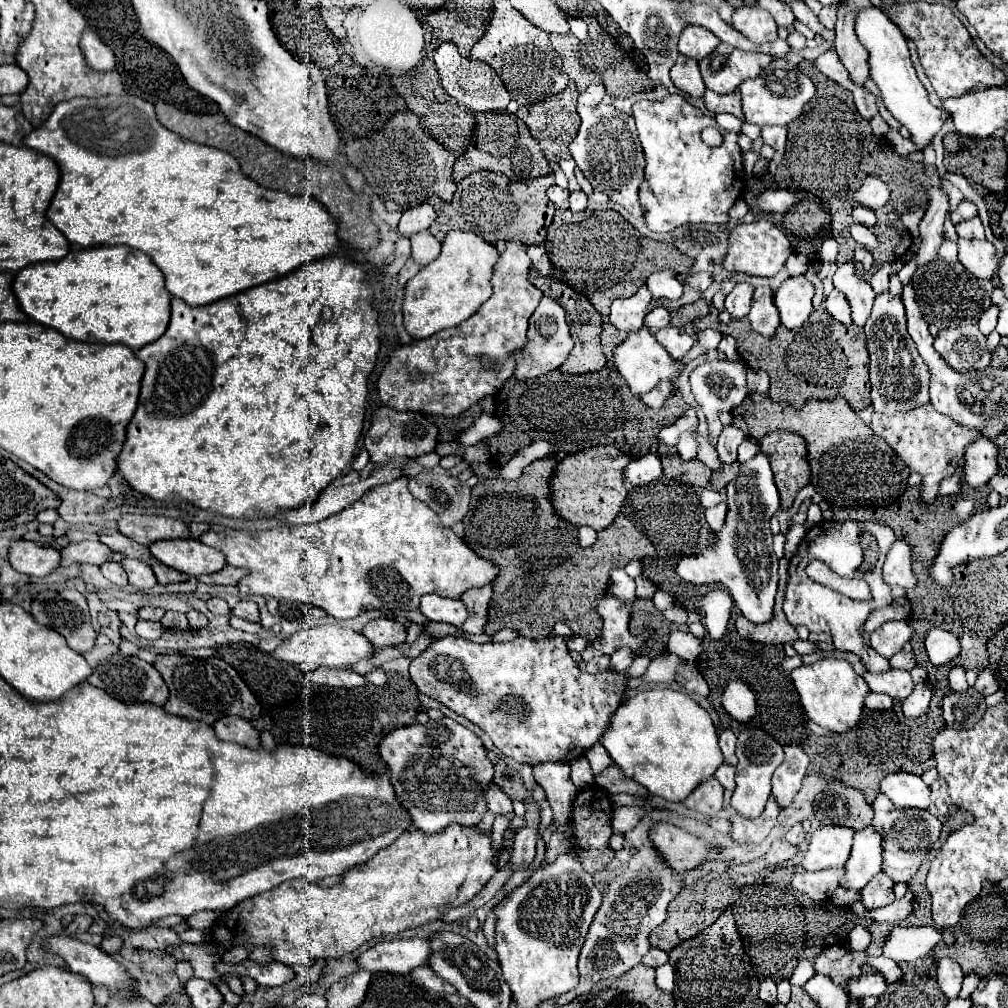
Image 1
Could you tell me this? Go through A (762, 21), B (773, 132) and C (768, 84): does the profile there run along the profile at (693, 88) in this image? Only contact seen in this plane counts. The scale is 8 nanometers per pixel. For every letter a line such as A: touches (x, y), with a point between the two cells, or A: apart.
A: apart
B: apart
C: apart

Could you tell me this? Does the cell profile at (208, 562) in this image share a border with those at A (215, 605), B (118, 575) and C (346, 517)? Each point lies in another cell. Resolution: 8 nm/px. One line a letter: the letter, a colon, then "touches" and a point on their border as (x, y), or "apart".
A: apart
B: apart
C: touches (214, 548)

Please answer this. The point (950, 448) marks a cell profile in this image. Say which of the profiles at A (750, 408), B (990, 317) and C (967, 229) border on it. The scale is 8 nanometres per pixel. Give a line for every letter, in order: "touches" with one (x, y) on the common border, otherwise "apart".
A: touches (891, 447)
B: apart
C: apart

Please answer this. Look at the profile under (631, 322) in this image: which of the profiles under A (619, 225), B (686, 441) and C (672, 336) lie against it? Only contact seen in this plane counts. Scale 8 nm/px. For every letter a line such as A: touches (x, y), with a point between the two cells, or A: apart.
A: touches (610, 307)
B: apart
C: apart

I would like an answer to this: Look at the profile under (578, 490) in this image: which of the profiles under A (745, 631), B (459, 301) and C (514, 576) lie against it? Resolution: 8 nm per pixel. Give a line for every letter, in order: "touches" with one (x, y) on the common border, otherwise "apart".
A: apart
B: apart
C: touches (552, 501)

